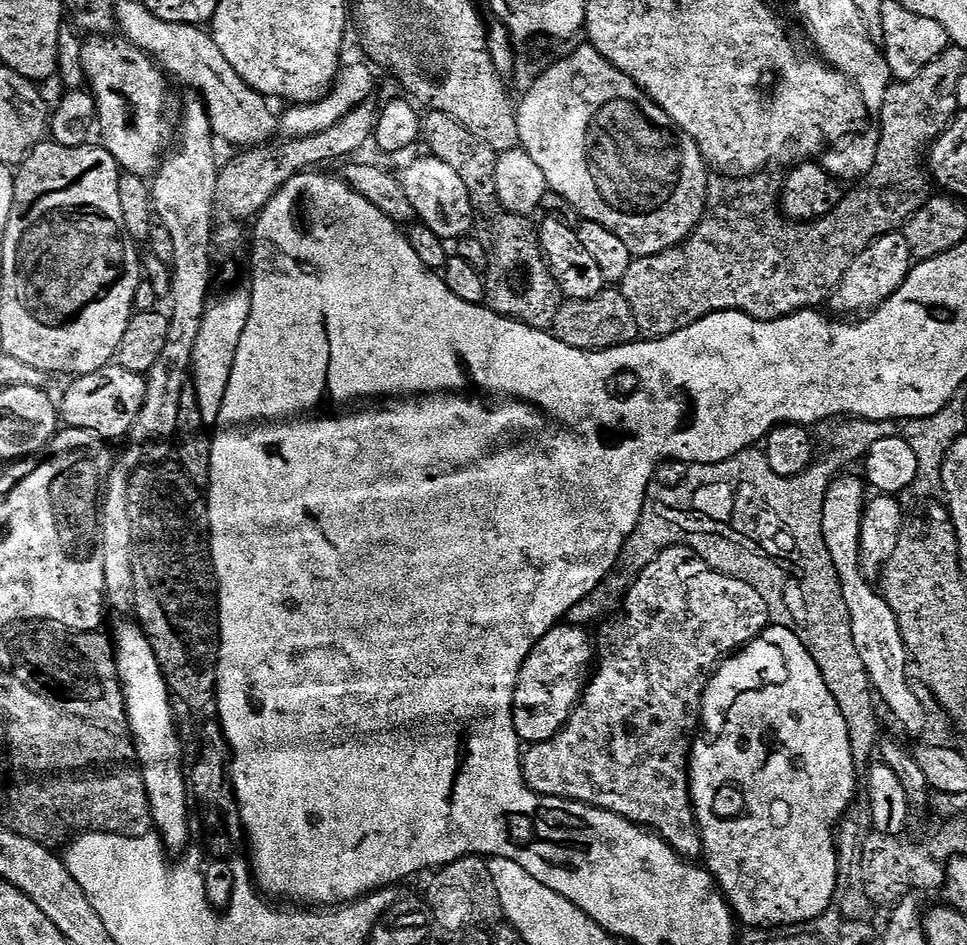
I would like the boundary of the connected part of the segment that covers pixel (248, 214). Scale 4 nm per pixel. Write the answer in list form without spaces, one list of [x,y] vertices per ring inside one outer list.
[[[375,103],[359,104],[353,112],[348,114],[346,118],[342,118],[342,122],[334,122],[334,126],[330,126],[330,130],[322,130],[322,134],[314,134],[313,136],[305,136],[303,138],[292,138],[288,144],[276,144],[271,146],[257,146],[249,150],[236,154],[228,165],[221,167],[216,174],[216,207],[220,212],[224,211],[228,215],[227,219],[232,222],[251,221],[259,216],[263,208],[270,202],[270,198],[274,198],[274,194],[278,190],[282,190],[282,186],[286,186],[286,182],[290,182],[290,178],[299,176],[300,173],[309,170],[319,169],[320,164],[328,164],[331,160],[343,161],[345,158],[352,158],[359,148],[364,148],[376,135],[376,127],[380,118],[379,107],[374,106]]]

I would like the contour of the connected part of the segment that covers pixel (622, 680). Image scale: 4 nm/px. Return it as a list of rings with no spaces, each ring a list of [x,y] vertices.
[[[687,546],[665,548],[657,560],[650,562],[650,566],[646,566],[638,573],[635,580],[628,589],[628,594],[624,598],[624,603],[618,615],[599,625],[599,628],[601,627],[600,637],[597,635],[594,640],[598,655],[594,660],[594,671],[585,683],[580,703],[577,704],[576,709],[569,716],[560,732],[554,734],[554,738],[550,738],[541,744],[531,745],[523,753],[524,782],[529,788],[534,789],[539,796],[560,796],[563,800],[569,802],[593,804],[596,808],[605,808],[607,812],[613,812],[622,818],[626,818],[631,824],[639,824],[649,830],[655,830],[678,855],[685,858],[696,858],[701,855],[702,849],[700,847],[700,830],[696,826],[696,817],[692,815],[688,805],[690,800],[688,794],[688,762],[690,745],[698,732],[700,703],[704,701],[704,691],[708,681],[712,679],[713,672],[720,667],[721,663],[727,660],[729,656],[739,652],[741,648],[745,648],[751,640],[769,627],[768,607],[762,598],[762,594],[758,594],[758,590],[754,590],[754,586],[750,586],[741,580],[735,580],[733,576],[715,572],[706,561],[700,559]]]

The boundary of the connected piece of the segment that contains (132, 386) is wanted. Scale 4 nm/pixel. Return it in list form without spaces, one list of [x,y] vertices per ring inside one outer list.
[[[111,363],[102,370],[94,370],[94,374],[75,377],[63,398],[58,402],[58,414],[65,427],[90,430],[105,442],[112,440],[123,441],[128,435],[128,431],[134,426],[134,418],[138,418],[138,410],[142,410],[144,401],[145,377],[139,372],[131,372],[123,368],[121,364]]]

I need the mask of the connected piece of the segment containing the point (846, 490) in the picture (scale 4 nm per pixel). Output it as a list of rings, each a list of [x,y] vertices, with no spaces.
[[[852,473],[839,475],[826,490],[820,511],[820,537],[839,579],[842,598],[845,599],[846,610],[850,614],[852,641],[858,649],[863,668],[867,670],[871,687],[908,733],[920,734],[926,728],[928,716],[919,696],[910,688],[907,672],[910,669],[910,657],[901,636],[897,616],[875,585],[862,574],[859,561],[860,526],[868,493],[864,490],[865,481],[860,476],[858,478],[850,474]]]

